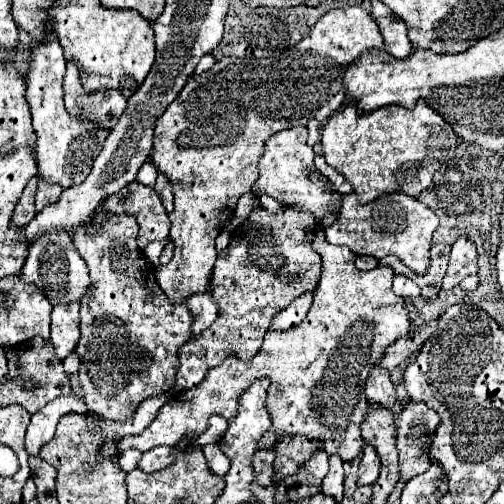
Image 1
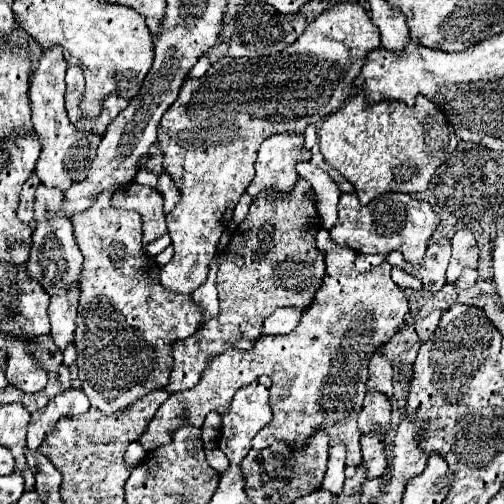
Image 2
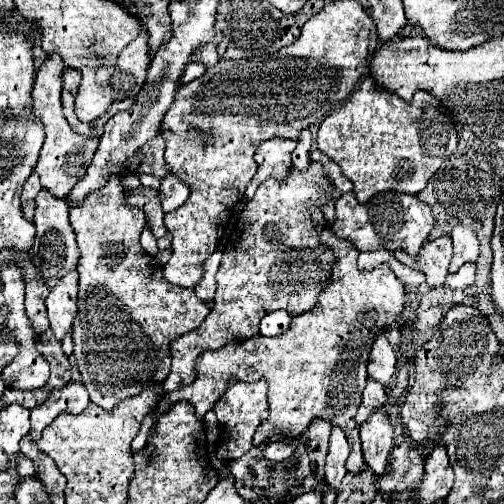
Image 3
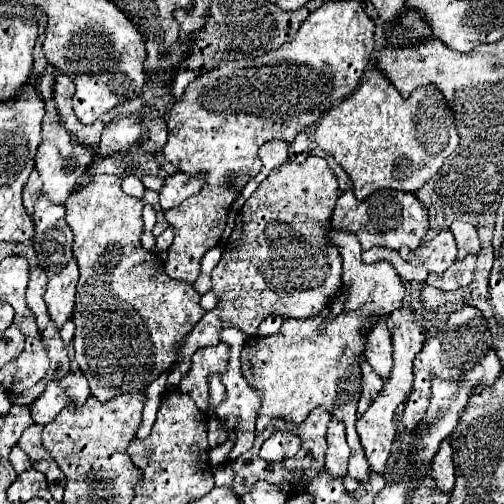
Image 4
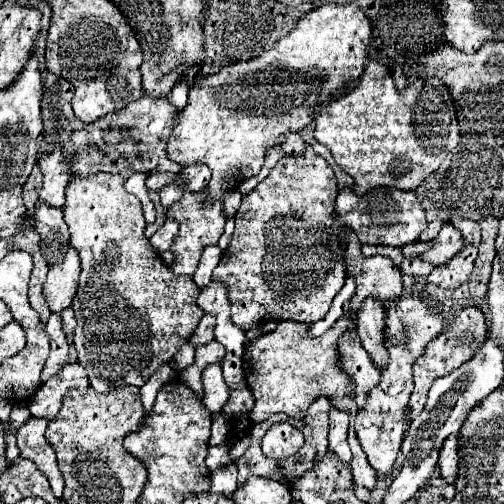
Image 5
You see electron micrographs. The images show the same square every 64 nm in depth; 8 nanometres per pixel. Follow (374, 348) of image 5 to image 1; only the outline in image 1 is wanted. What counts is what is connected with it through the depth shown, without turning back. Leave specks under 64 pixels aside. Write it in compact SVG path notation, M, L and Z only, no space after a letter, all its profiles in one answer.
M380 364L372 366L372 372L370 372L368 380L366 380L364 392L366 392L368 400L388 404L388 408L392 408L394 402L396 402L396 388L394 388L394 384L390 380L390 372L384 370Z

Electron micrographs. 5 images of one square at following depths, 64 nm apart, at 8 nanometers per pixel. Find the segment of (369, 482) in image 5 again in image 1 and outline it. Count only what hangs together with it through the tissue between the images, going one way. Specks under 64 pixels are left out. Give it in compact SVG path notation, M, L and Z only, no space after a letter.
M324 230L316 232L312 248L316 248L316 252L322 256L322 276L306 318L288 332L268 332L264 336L262 348L256 352L252 360L240 360L238 356L228 356L222 364L210 368L198 386L170 398L160 408L154 422L140 436L124 438L120 450L140 448L140 452L148 452L154 446L176 446L180 436L184 436L186 432L202 434L212 414L230 420L236 414L240 392L244 392L244 388L248 388L256 378L270 378L272 384L268 388L268 412L272 416L272 428L262 436L258 444L260 448L270 448L270 442L274 442L278 436L306 436L310 440L324 442L324 448L328 452L340 452L344 462L352 462L354 458L358 458L364 444L360 436L360 420L364 418L366 408L364 380L368 378L372 364L376 364L384 356L386 346L408 334L410 318L406 310L406 300L394 294L392 290L394 272L390 266L380 264L376 266L376 270L360 272L354 266L356 256L352 254L352 250L330 244L326 240Z

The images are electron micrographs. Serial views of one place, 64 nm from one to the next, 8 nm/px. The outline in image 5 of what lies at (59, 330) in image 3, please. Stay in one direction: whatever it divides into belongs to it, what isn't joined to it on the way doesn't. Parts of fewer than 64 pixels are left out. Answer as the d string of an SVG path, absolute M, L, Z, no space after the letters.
M68 246L64 260L50 268L46 284L44 284L44 296L46 296L52 312L62 312L66 306L72 304L72 298L78 288L80 270L82 270L80 256L78 256L76 248Z

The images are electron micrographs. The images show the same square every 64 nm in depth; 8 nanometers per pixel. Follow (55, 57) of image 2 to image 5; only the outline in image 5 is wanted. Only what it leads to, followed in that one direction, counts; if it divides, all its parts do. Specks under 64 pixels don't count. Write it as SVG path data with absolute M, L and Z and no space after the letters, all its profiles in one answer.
M56 148L52 154L40 156L38 166L40 166L42 176L44 176L44 186L40 190L40 200L50 204L50 206L62 208L64 202L66 202L64 200L64 190L66 190L68 180L72 176L72 170L68 168L62 152Z

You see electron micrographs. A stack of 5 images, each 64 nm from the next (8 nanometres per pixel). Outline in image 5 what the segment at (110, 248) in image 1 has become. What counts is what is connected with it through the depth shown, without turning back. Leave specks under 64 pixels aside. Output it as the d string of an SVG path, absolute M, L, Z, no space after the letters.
M74 174L66 188L64 220L70 228L70 244L78 250L82 260L82 274L78 292L74 296L72 308L76 312L78 326L74 330L74 346L80 364L88 370L90 386L96 392L108 392L108 388L134 384L140 388L144 380L160 366L164 360L172 360L176 354L176 344L190 338L198 328L204 312L198 308L198 286L190 276L176 276L170 266L166 266L160 254L152 248L144 236L146 220L140 200L124 190L126 176L120 174Z

